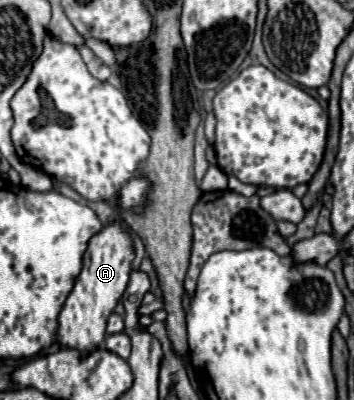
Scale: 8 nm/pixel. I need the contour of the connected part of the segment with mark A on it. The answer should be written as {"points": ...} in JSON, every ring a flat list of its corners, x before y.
{"points":[[118,223,106,225,98,235,94,235,88,243,84,255,84,269,76,279,74,289,70,291,60,315,58,315,58,343,64,349,76,349,82,357,88,357,96,351,106,339,106,321,114,307,118,305,132,271,132,239,126,229]]}

